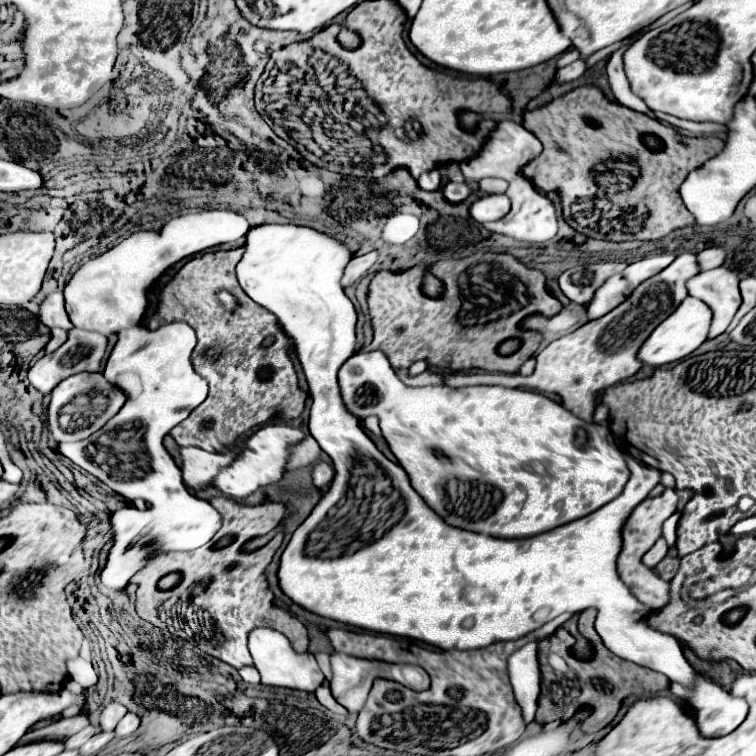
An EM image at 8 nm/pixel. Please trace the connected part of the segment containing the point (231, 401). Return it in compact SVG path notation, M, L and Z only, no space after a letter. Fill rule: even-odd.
M237 248L237 250L227 250L227 252L223 252L223 250L207 252L203 256L191 258L173 276L173 280L163 288L159 308L147 322L147 326L153 330L157 330L161 324L185 322L197 334L197 346L195 346L191 358L193 358L193 366L195 366L197 374L201 374L209 382L209 396L201 406L197 406L189 414L187 420L183 420L181 424L177 424L171 430L171 436L175 438L175 442L179 446L195 446L195 448L201 448L207 452L221 452L221 448L231 448L237 442L237 438L243 436L245 432L249 432L251 428L267 424L275 418L283 418L283 420L299 418L305 408L307 394L299 388L293 362L289 360L289 354L287 354L287 350L293 346L293 340L283 332L283 328L279 326L279 322L275 320L275 316L269 310L255 304L239 288L239 282L235 278L235 264L239 262L241 254L243 254L243 250ZM219 290L229 290L237 298L239 308L233 312L227 310L217 298Z

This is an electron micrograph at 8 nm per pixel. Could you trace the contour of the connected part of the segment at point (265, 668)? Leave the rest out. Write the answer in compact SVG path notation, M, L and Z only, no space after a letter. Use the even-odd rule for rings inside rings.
M257 627L249 632L249 652L255 660L255 666L261 672L261 680L267 686L283 686L313 692L321 682L325 682L323 672L319 670L313 654L297 653L291 648L290 641L282 633L267 627Z

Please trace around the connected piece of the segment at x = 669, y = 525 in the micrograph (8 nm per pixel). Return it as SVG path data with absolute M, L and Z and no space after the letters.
M675 512L665 524L663 524L663 538L667 540L667 544L673 548L675 546L675 528L677 528L677 520L679 520L679 512Z

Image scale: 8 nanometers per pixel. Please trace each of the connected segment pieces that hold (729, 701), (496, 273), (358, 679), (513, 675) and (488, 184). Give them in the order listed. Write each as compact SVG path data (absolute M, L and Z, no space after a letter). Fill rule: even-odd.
M701 676L693 690L687 690L675 682L669 690L695 710L699 730L709 738L733 732L749 712L749 704L743 698L733 698L725 688L709 684Z
M475 252L461 260L441 260L431 266L431 274L443 282L439 298L429 298L421 292L421 266L405 272L377 272L369 284L369 314L375 338L371 346L365 346L361 352L385 352L395 370L425 360L429 368L433 366L457 372L463 370L459 366L461 358L465 360L465 370L479 368L487 372L515 374L519 372L519 366L535 354L541 342L537 332L519 330L519 322L529 314L553 316L561 310L561 302L545 288L543 272L531 270L507 254ZM517 288L527 288L529 292L527 304L519 310ZM507 338L517 338L521 348L515 354L501 356L497 354L497 346Z
M341 652L331 654L331 668L333 668L333 680L331 680L331 692L339 704L349 708L349 712L359 712L369 696L369 690L377 678L385 680L395 680L399 684L409 686L411 690L429 690L431 678L423 668L413 668L413 666L403 666L403 664L389 664L381 660L367 660L367 658L357 658ZM413 668L413 670L411 670Z
M529 642L509 656L509 678L515 692L515 700L523 708L525 722L533 722L537 714L537 698L541 690L537 650L537 642Z
M483 178L479 182L479 192L483 194L505 194L505 190L507 190L507 182L499 178Z

